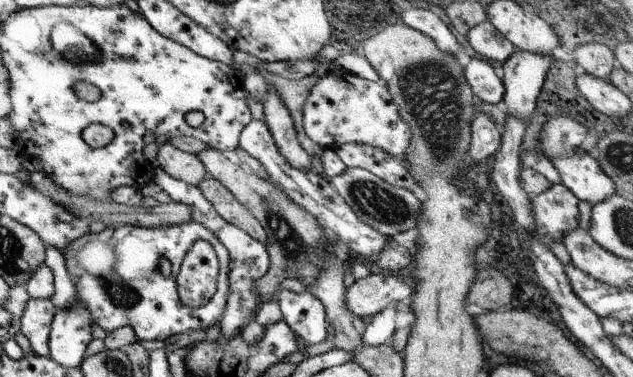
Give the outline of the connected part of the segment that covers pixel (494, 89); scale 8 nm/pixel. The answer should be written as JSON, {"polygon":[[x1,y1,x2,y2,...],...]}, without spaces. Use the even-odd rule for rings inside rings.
{"polygon":[[470,58,463,68,463,74,476,100,495,104,503,99,503,81,494,74,494,69,486,61]]}

